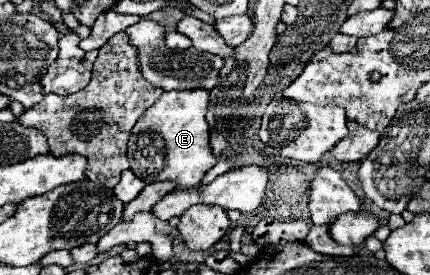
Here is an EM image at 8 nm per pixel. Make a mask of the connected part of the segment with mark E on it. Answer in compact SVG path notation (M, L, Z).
M169 91L163 93L135 123L127 157L131 161L131 171L143 183L173 181L177 189L197 187L207 169L215 163L209 147L209 125L205 121L207 105L207 91Z

